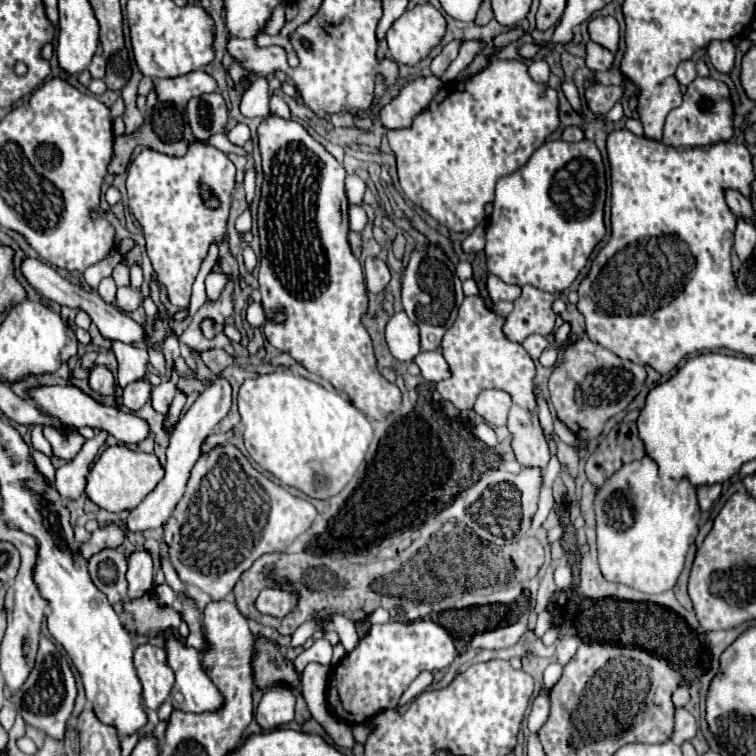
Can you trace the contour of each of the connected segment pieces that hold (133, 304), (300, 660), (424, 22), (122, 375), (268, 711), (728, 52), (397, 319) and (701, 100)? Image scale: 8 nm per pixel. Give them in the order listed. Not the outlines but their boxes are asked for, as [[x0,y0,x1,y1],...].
[[116,288,142,312],[294,640,332,672],[388,4,446,66],[112,340,148,388],[256,684,296,730],[706,40,736,72],[386,312,420,362],[662,78,734,146]]

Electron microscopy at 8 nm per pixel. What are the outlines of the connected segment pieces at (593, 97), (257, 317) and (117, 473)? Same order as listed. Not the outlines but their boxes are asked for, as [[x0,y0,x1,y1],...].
[[586,84,624,114],[246,302,266,328],[86,444,164,508]]

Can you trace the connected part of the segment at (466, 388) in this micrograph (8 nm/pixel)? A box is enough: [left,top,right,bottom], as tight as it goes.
[436,296,550,472]

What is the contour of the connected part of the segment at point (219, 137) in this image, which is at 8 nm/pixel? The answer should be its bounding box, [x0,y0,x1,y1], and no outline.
[208,132,248,156]

